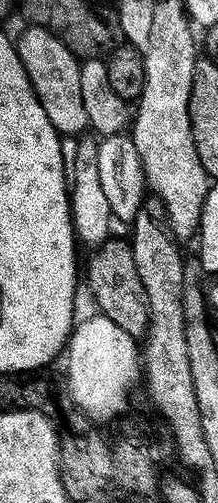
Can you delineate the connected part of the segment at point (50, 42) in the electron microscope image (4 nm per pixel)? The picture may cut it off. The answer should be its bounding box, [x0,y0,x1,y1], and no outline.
[16,25,87,135]

